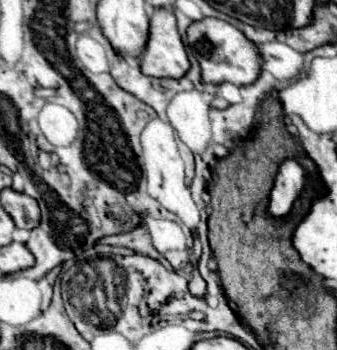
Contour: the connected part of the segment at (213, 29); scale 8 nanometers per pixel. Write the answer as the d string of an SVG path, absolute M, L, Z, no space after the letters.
M203 18L193 22L187 28L187 44L201 66L201 78L205 82L211 82L211 84L231 82L237 86L247 86L247 84L253 84L259 76L261 60L259 60L257 46L249 42L239 28L231 26L225 20Z

